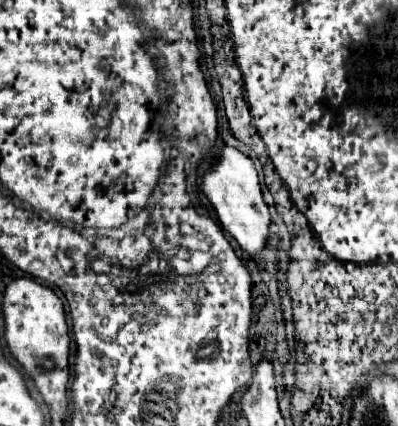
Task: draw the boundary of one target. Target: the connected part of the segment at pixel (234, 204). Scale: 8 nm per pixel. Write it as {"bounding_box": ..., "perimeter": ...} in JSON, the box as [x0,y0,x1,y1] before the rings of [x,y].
{"bounding_box":[202,146,272,258],"perimeter":[[[224,146],[224,150],[218,156],[218,162],[212,166],[212,170],[204,176],[202,180],[202,190],[212,202],[218,220],[222,228],[236,238],[240,248],[254,258],[256,254],[262,254],[268,248],[270,240],[270,226],[272,226],[272,216],[268,210],[268,204],[264,202],[258,172],[248,156],[244,156],[240,150]]]}

